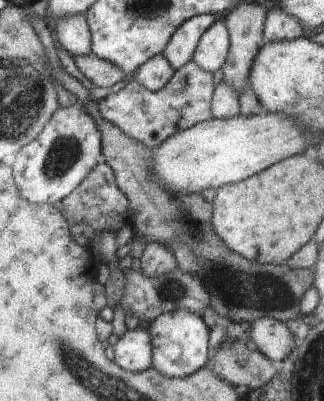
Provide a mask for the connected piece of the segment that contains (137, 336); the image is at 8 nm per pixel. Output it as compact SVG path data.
M147 326L127 330L114 348L114 363L130 372L147 371L152 366L152 343Z

